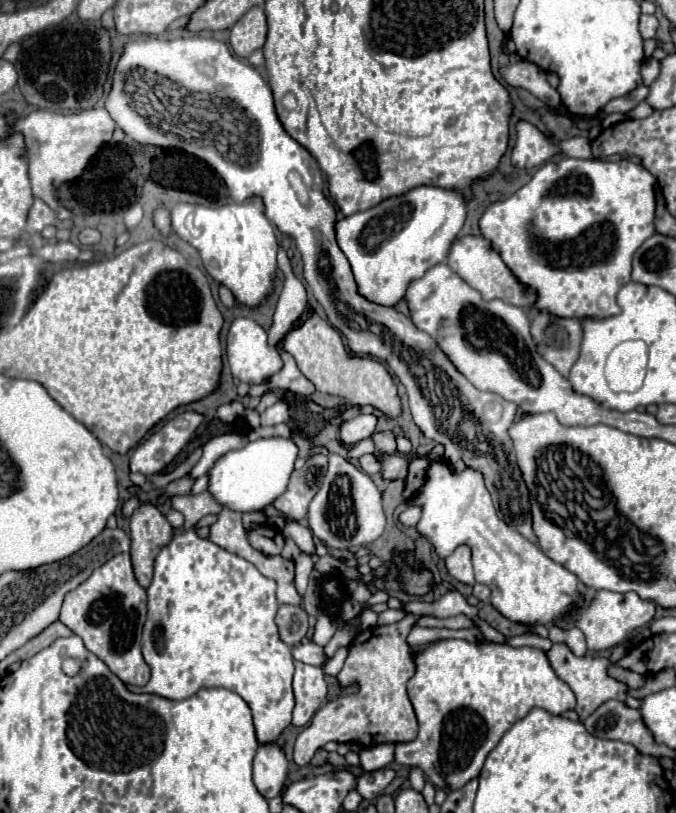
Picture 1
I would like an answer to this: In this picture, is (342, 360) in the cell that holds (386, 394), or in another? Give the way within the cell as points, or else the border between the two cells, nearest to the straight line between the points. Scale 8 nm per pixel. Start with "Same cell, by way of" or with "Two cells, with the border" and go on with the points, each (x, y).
Same cell, by way of (367, 371)

